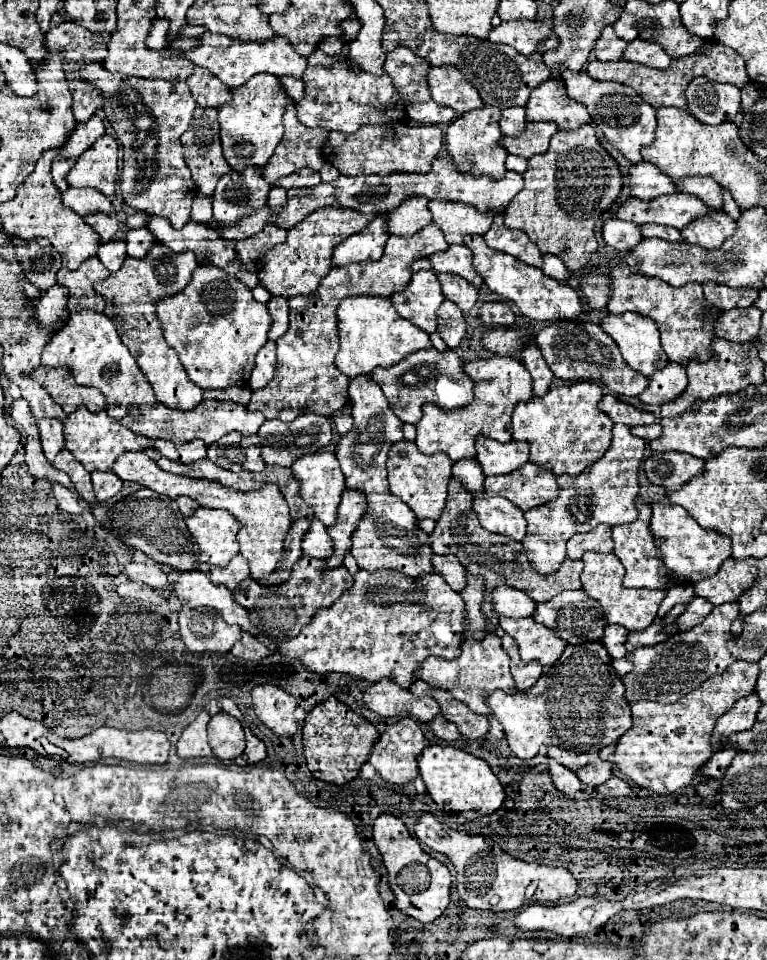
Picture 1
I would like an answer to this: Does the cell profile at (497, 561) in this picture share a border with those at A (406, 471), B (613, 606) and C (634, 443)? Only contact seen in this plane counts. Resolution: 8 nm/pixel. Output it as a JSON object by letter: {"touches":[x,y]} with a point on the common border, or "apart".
{"A":{"touches":[445,498]},"B":{"touches":[581,573]},"C":{"touches":[533,567]}}

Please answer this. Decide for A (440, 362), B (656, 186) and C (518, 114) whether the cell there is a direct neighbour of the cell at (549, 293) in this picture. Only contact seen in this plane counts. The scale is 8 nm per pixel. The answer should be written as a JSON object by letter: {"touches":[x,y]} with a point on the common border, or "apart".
{"A":"apart","B":"apart","C":"apart"}

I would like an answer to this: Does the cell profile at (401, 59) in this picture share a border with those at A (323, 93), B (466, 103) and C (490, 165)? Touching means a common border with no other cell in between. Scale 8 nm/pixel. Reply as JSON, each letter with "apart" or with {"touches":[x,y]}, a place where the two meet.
{"A":{"touches":[398,93]},"B":{"touches":[433,98]},"C":{"touches":[451,122]}}

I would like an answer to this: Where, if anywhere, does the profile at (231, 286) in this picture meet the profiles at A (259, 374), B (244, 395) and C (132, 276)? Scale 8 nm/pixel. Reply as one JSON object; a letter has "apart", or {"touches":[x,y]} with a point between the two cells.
{"A":{"touches":[254,361]},"B":{"touches":[226,387]},"C":{"touches":[165,338]}}

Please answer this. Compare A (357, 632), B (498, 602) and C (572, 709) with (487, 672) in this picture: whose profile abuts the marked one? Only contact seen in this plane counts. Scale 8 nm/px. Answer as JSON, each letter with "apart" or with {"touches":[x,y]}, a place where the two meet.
{"A":{"touches":[439,657]},"B":"apart","C":{"touches":[493,692]}}

